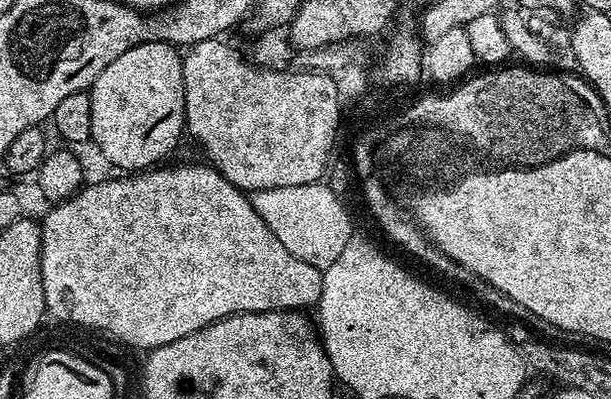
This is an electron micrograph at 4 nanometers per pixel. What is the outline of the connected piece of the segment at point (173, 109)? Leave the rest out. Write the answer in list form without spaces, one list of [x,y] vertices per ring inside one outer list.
[[[143,42],[134,48],[130,48],[126,52],[122,52],[118,56],[118,60],[110,60],[110,64],[106,64],[106,68],[102,68],[100,75],[94,80],[94,84],[90,88],[92,99],[90,100],[90,124],[92,125],[91,141],[96,142],[96,146],[100,149],[100,154],[112,166],[117,166],[120,172],[143,172],[149,168],[155,167],[157,164],[163,163],[164,158],[176,145],[180,142],[180,133],[185,133],[184,125],[184,85],[182,84],[182,64],[184,59],[181,51],[175,46],[170,46],[166,42]]]

